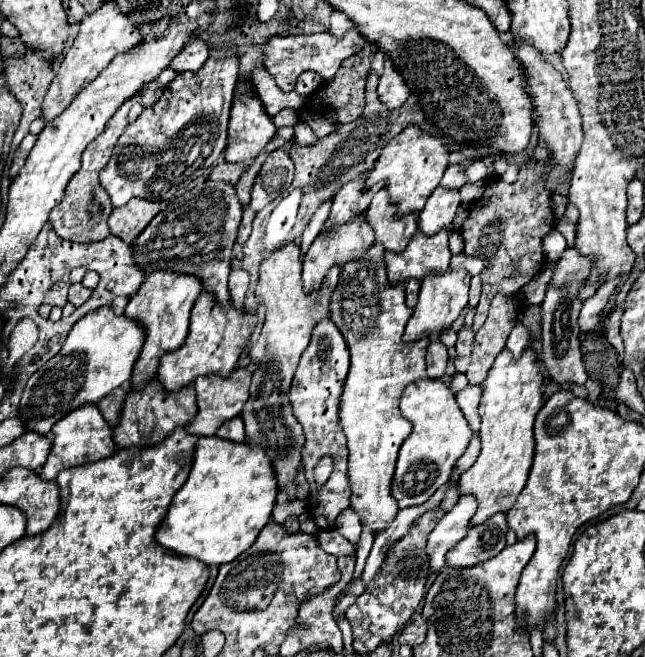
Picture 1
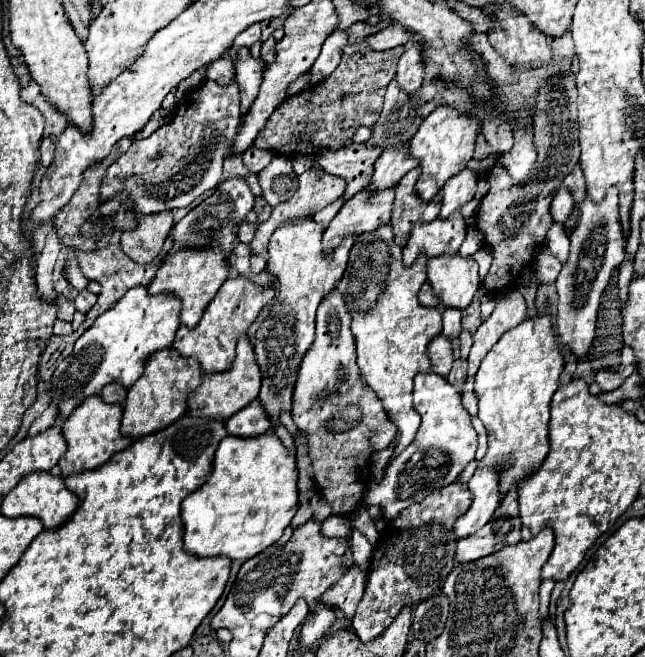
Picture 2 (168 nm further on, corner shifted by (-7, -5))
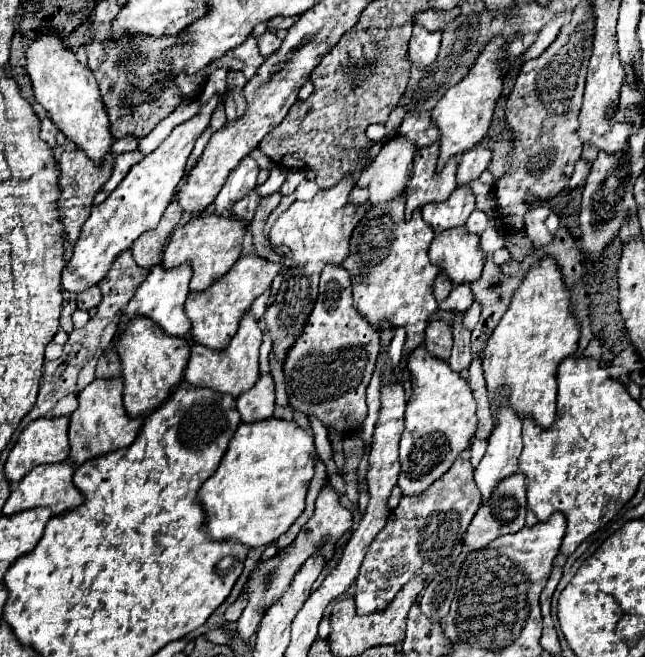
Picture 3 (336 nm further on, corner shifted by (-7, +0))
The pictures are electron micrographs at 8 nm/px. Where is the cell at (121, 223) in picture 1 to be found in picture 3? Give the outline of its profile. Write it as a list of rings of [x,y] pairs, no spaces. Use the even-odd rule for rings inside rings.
[[[173,200],[171,206],[167,206],[159,226],[155,230],[149,230],[147,234],[143,234],[143,238],[139,238],[139,242],[135,242],[135,246],[131,246],[131,254],[141,268],[149,270],[149,268],[161,264],[163,248],[165,248],[167,238],[171,236],[173,228],[179,224],[181,214],[183,214],[181,206]]]

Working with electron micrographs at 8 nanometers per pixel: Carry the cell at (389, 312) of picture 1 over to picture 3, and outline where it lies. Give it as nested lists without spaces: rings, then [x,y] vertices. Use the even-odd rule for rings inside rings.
[[[405,192],[391,198],[385,204],[371,206],[365,218],[355,226],[351,236],[351,254],[343,266],[351,272],[355,308],[379,328],[379,322],[387,318],[395,328],[407,328],[405,350],[413,350],[423,342],[427,316],[437,310],[433,296],[433,284],[441,268],[427,256],[429,244],[435,236],[433,228],[421,218],[421,210],[415,210],[411,220],[405,220]]]

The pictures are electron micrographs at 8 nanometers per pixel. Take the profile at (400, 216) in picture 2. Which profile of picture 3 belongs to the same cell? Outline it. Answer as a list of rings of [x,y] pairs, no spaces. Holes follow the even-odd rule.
[[[439,142],[419,148],[415,154],[415,170],[407,184],[407,206],[405,218],[411,218],[415,208],[421,208],[429,202],[445,202],[451,192],[457,188],[455,174],[457,174],[457,158],[451,158],[441,172],[437,172],[437,156],[439,156]]]

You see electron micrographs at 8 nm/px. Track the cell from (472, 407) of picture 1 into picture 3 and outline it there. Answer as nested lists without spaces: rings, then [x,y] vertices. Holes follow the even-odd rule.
[[[473,440],[473,444],[471,444],[471,464],[473,464],[473,468],[481,462],[481,458],[483,458],[483,454],[485,454],[485,446],[487,446],[487,442],[485,440]]]

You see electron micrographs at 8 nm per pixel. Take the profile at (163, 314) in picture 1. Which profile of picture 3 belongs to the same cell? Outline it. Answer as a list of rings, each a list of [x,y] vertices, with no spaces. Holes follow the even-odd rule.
[[[219,214],[195,216],[187,224],[177,226],[173,230],[171,240],[163,254],[163,266],[173,268],[183,262],[191,262],[191,268],[193,268],[191,292],[203,292],[209,288],[209,284],[215,278],[223,276],[239,260],[247,226],[249,222],[243,222],[237,216],[219,216]]]

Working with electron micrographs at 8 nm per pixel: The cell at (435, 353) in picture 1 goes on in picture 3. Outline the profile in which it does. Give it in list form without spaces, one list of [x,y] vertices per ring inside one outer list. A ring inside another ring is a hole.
[[[429,322],[427,330],[425,330],[425,348],[441,358],[441,360],[449,360],[451,356],[451,346],[453,346],[453,334],[451,334],[451,326],[447,322]]]

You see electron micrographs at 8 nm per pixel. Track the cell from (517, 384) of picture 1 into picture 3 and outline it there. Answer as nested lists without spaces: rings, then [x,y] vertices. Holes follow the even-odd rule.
[[[545,256],[531,264],[511,298],[509,310],[503,314],[487,342],[483,372],[493,410],[499,402],[495,392],[509,386],[509,404],[517,410],[517,414],[531,416],[543,428],[553,424],[557,404],[557,366],[563,358],[575,354],[577,342],[579,322],[573,314],[571,292],[565,286],[557,260],[553,256]]]

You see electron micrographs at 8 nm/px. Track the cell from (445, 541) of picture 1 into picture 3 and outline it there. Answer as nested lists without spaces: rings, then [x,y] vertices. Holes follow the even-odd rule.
[[[503,402],[497,408],[495,430],[487,442],[487,452],[475,468],[475,482],[483,494],[483,502],[487,502],[497,482],[517,472],[517,460],[523,450],[521,416],[509,404]]]

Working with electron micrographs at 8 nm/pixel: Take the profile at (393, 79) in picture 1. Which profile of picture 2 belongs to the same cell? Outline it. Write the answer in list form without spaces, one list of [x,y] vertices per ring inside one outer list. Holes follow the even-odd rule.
[[[413,47],[401,55],[395,81],[397,81],[399,89],[407,91],[409,95],[413,95],[421,87],[421,83],[423,83],[423,61],[419,55],[419,47]]]

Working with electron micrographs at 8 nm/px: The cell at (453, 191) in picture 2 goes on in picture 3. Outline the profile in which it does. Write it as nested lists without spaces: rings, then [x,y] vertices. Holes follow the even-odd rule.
[[[475,144],[471,150],[467,150],[461,156],[459,168],[457,168],[457,184],[469,184],[481,176],[483,170],[487,170],[489,162],[493,158],[493,150],[489,150],[487,144]]]

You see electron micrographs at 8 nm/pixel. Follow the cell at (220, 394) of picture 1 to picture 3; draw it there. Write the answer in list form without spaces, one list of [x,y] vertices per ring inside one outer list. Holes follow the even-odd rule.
[[[245,312],[241,318],[237,334],[223,350],[211,350],[211,348],[205,348],[205,346],[191,340],[191,358],[189,358],[187,368],[185,368],[185,380],[189,384],[199,384],[199,386],[219,390],[223,394],[231,394],[235,398],[241,392],[247,392],[257,382],[257,376],[259,376],[261,334],[263,332],[261,332],[255,316],[251,312]]]

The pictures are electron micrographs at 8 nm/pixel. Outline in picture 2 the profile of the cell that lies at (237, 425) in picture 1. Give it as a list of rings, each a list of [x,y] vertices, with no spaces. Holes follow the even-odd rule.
[[[255,399],[251,407],[245,407],[243,411],[239,411],[239,415],[233,415],[231,419],[227,419],[225,427],[227,427],[227,433],[235,437],[259,437],[271,425],[267,423],[267,415],[263,415],[263,409]]]

